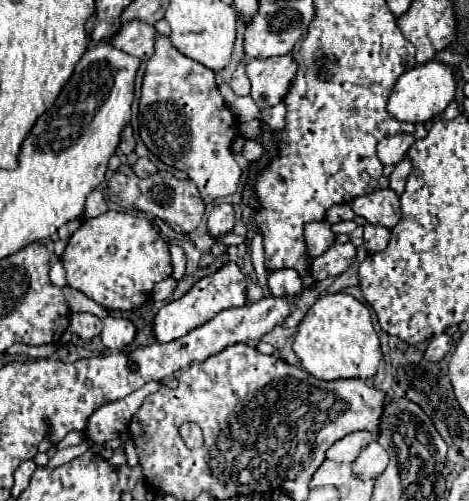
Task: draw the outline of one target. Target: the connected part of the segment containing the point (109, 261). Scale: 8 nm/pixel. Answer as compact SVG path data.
M106 211L94 219L86 219L80 229L70 237L60 257L60 263L66 269L68 285L82 291L106 309L138 309L142 303L146 303L154 285L162 279L168 279L172 273L168 243L160 237L154 225L144 217L122 211Z

